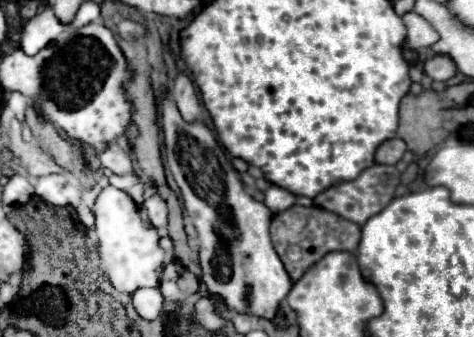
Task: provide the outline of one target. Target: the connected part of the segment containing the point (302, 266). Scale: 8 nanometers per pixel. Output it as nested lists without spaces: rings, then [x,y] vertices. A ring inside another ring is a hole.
[[[292,205],[284,213],[274,215],[272,225],[270,225],[270,235],[272,235],[274,249],[280,255],[290,279],[296,281],[296,279],[300,279],[304,275],[304,271],[310,265],[320,261],[330,251],[350,251],[350,253],[354,253],[358,249],[358,243],[360,243],[360,225],[356,225],[356,223],[336,215],[336,213],[324,211],[320,207]],[[290,245],[298,245],[302,249],[302,259],[296,261],[296,263],[286,259],[286,247],[290,247]]]

